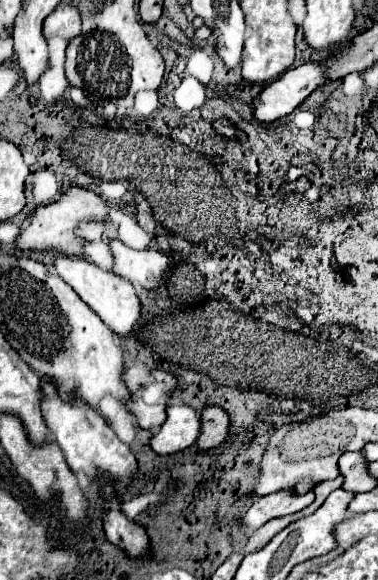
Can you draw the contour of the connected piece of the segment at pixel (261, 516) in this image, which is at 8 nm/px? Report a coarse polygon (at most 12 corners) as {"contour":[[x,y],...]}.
{"contour":[[288,491],[260,497],[240,521],[252,535],[270,519],[302,511],[312,491]]}

